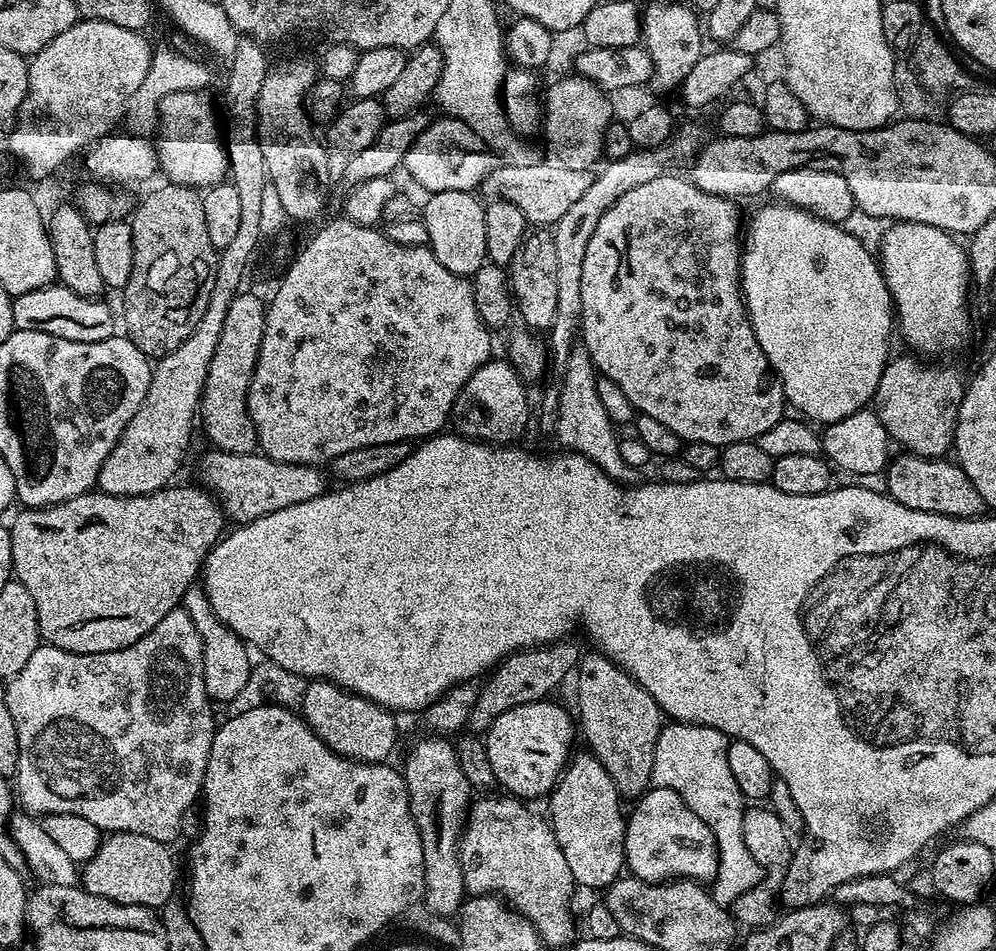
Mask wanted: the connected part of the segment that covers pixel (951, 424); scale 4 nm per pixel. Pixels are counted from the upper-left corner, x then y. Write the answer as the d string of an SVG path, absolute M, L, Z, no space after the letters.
M912 354L889 359L888 365L882 370L882 378L878 382L878 390L874 401L876 417L888 431L889 437L901 444L913 456L930 456L944 458L953 451L956 443L956 423L958 422L959 402L964 396L965 377L960 377L956 368L927 368L919 364Z

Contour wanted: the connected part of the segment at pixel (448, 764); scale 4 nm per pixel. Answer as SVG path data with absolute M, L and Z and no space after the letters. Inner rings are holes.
M439 734L427 737L429 740L420 740L409 750L405 764L402 764L408 801L414 822L418 826L418 834L422 838L422 858L424 859L424 894L423 903L436 915L452 918L459 913L461 904L466 899L466 889L462 878L460 865L460 834L464 830L468 819L468 809L474 799L472 788L468 785L468 776L460 765L460 756L451 743L451 739Z

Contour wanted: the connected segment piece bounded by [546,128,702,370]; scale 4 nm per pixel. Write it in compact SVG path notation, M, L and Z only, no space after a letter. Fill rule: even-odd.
M684 128L662 145L661 148L636 148L626 158L608 160L605 168L595 173L589 189L551 229L554 238L554 251L558 261L558 310L554 314L554 322L546 336L546 344L550 349L550 364L553 369L562 370L566 366L566 358L570 358L572 345L577 343L580 315L582 314L582 261L586 259L586 246L590 246L590 237L598 222L602 222L602 214L610 210L618 202L620 196L627 196L636 190L644 190L647 184L664 176L675 164L687 165L702 147L702 139L692 128Z

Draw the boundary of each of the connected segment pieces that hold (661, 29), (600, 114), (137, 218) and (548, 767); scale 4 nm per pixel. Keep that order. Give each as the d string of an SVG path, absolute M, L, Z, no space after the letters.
M687 3L684 4L652 4L649 8L645 7L642 12L642 44L647 48L652 59L654 85L656 84L656 88L660 92L668 92L671 88L672 91L679 89L686 74L690 74L690 69L694 67L694 62L698 62L698 58L703 56L706 51L701 21L699 24L696 21L697 13Z
M569 74L565 80L560 80L557 84L552 84L548 88L548 96L542 100L542 136L552 143L552 148L556 151L555 159L566 168L574 170L588 170L593 166L596 159L601 159L604 151L604 135L609 124L613 123L612 104L608 100L604 89L590 82L584 76Z
M169 182L162 184L161 188L154 189L137 208L135 205L134 211L131 213L130 223L134 234L134 270L130 274L130 282L122 290L122 296L124 296L124 320L122 316L122 324L123 327L124 324L128 327L126 335L134 342L134 346L138 346L138 350L142 350L142 354L149 358L159 358L170 354L174 350L178 350L178 346L182 346L186 342L186 338L190 338L190 334L198 326L202 316L206 314L206 306L210 306L210 294L214 291L216 271L218 270L218 250L214 246L214 242L210 242L210 233L206 231L206 217L202 210L203 195L197 189L189 188L186 185Z
M545 698L538 702L526 702L506 710L506 714L499 716L489 726L484 744L484 752L488 755L488 764L496 775L496 780L501 784L505 793L511 794L525 802L533 802L541 796L547 797L556 787L557 779L564 771L570 760L572 748L572 728L574 732L574 716L567 712L560 704L555 704L555 699Z

